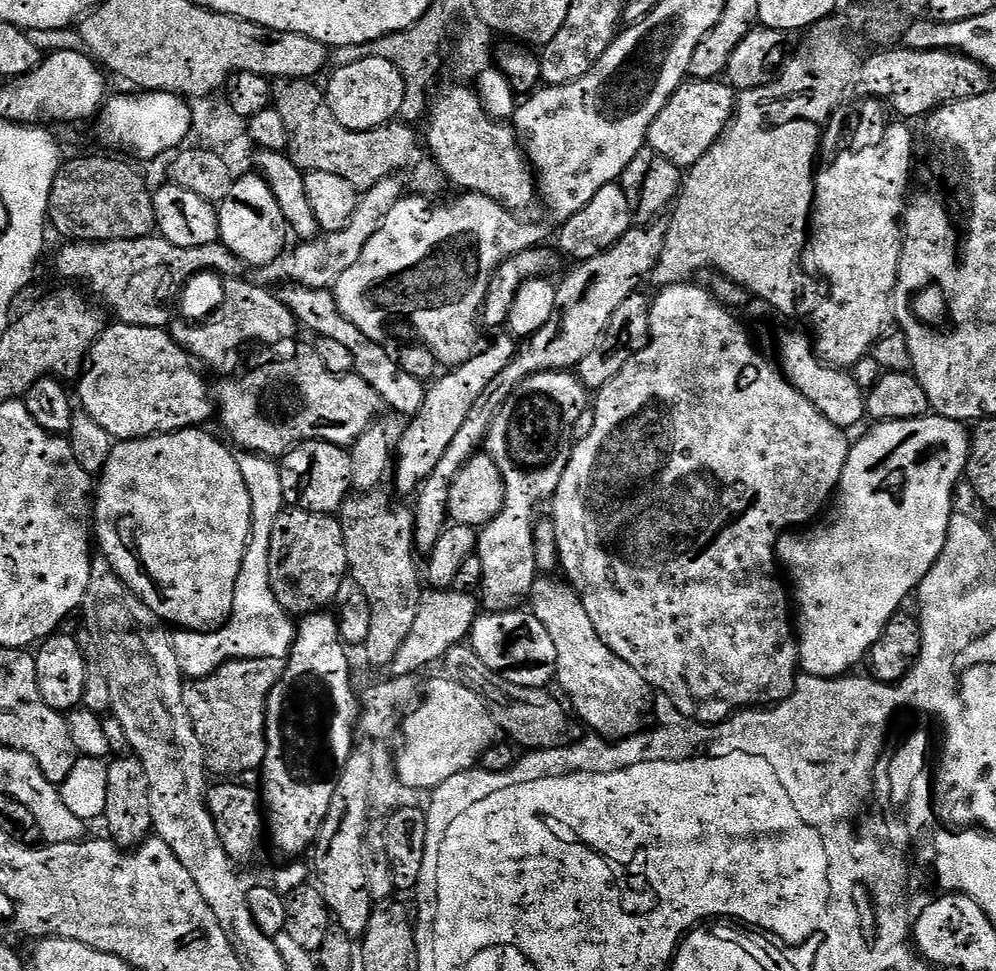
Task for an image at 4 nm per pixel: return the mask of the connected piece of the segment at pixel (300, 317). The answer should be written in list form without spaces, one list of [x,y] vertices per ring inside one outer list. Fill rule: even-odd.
[[[293,282],[286,284],[284,289],[279,289],[278,295],[280,301],[296,315],[297,321],[303,327],[305,324],[310,331],[316,332],[317,337],[325,336],[334,338],[334,342],[342,342],[342,346],[346,346],[346,350],[350,350],[356,363],[355,375],[370,382],[370,386],[374,386],[374,394],[378,394],[380,403],[385,409],[393,408],[398,415],[404,416],[403,418],[416,416],[424,401],[425,381],[406,374],[404,369],[400,368],[395,355],[391,351],[388,353],[383,348],[385,345],[381,341],[371,340],[366,338],[366,334],[362,334],[362,330],[358,330],[358,326],[354,326],[354,322],[350,322],[350,318],[346,318],[342,314],[336,301],[335,291],[327,288],[312,289],[310,286]]]

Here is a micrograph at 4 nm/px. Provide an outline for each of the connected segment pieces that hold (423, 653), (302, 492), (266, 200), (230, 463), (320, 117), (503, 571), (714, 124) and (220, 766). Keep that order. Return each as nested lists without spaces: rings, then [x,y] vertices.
[[[458,588],[425,589],[420,595],[413,629],[390,665],[391,673],[395,676],[417,675],[422,671],[420,669],[441,661],[453,645],[463,643],[471,635],[473,623],[479,614],[480,604],[473,593],[460,592]]]
[[[303,440],[279,461],[285,505],[307,512],[339,513],[353,491],[349,449],[325,440]]]
[[[258,174],[233,179],[230,194],[220,201],[218,215],[220,217],[219,243],[225,244],[234,255],[239,257],[241,265],[253,264],[256,268],[264,268],[272,264],[280,255],[285,255],[284,247],[290,241],[288,220],[282,218],[282,209],[278,206],[278,198]]]
[[[197,426],[194,428],[183,428],[180,432],[165,432],[158,436],[143,436],[140,440],[121,440],[113,443],[112,453],[110,458],[106,462],[103,472],[99,473],[98,483],[94,488],[94,540],[102,551],[103,559],[110,562],[110,566],[118,574],[118,578],[122,578],[124,585],[133,592],[138,599],[142,602],[146,602],[146,606],[150,606],[150,610],[155,614],[159,620],[164,621],[165,625],[175,626],[180,630],[187,630],[189,632],[214,632],[218,628],[223,628],[226,621],[230,618],[232,613],[232,607],[234,606],[234,586],[238,582],[238,570],[242,570],[242,558],[246,554],[246,546],[248,545],[248,539],[252,533],[252,511],[250,510],[250,490],[246,486],[246,482],[242,478],[242,470],[238,470],[238,462],[236,461],[236,452],[223,439],[215,440],[210,433],[204,432],[203,427]]]
[[[286,78],[272,84],[271,107],[282,114],[282,122],[286,126],[288,135],[288,157],[299,166],[300,171],[317,172],[326,170],[326,174],[338,174],[338,178],[346,178],[357,190],[367,190],[382,182],[388,176],[400,174],[403,168],[408,168],[420,156],[420,148],[416,145],[416,132],[408,124],[401,122],[389,122],[371,128],[368,132],[350,130],[334,118],[334,110],[330,110],[325,89],[316,85],[312,80],[299,80],[298,78]]]
[[[571,371],[567,372],[539,372],[534,374],[530,378],[526,378],[517,386],[515,390],[510,394],[510,398],[500,408],[500,411],[496,413],[496,417],[492,420],[492,425],[488,431],[488,439],[486,441],[487,455],[492,457],[492,461],[498,466],[498,470],[502,474],[504,479],[504,505],[502,510],[498,513],[490,523],[485,524],[483,528],[479,529],[478,539],[476,542],[476,550],[474,553],[475,559],[480,559],[480,588],[481,592],[478,592],[479,599],[482,601],[482,608],[484,612],[511,612],[519,609],[520,604],[529,599],[532,594],[532,587],[534,582],[538,578],[538,569],[536,566],[536,526],[538,523],[538,515],[536,511],[540,508],[540,503],[551,501],[553,494],[558,490],[558,482],[562,482],[562,474],[566,470],[566,466],[570,462],[572,457],[572,450],[574,447],[574,441],[572,438],[571,430],[574,427],[574,422],[577,421],[578,416],[582,414],[584,408],[589,407],[590,404],[590,392],[589,389],[584,387],[584,383],[581,382],[580,377],[573,374]]]
[[[692,80],[681,84],[680,89],[662,106],[662,112],[648,131],[647,147],[687,170],[696,164],[724,133],[736,110],[738,96],[731,84],[715,80]]]
[[[258,658],[228,660],[208,676],[197,677],[184,690],[187,712],[198,740],[202,742],[205,769],[216,774],[240,774],[261,769],[265,760],[267,740],[268,698],[285,673],[287,659]]]

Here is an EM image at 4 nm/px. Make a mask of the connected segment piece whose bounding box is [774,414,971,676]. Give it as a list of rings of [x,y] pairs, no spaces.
[[[929,414],[910,418],[909,420],[882,420],[871,425],[873,428],[853,443],[848,450],[846,466],[842,470],[838,501],[840,505],[832,516],[832,524],[824,525],[821,522],[813,523],[803,530],[789,530],[776,541],[774,551],[779,567],[790,585],[791,595],[794,597],[794,620],[798,625],[798,643],[800,646],[800,666],[809,676],[843,676],[851,673],[852,668],[861,659],[867,657],[869,650],[878,642],[884,627],[890,618],[905,607],[904,599],[919,589],[922,578],[934,566],[938,554],[946,546],[946,534],[950,526],[950,516],[954,511],[952,495],[956,492],[956,483],[965,475],[968,455],[971,452],[970,432],[961,421],[951,420],[945,416]]]

